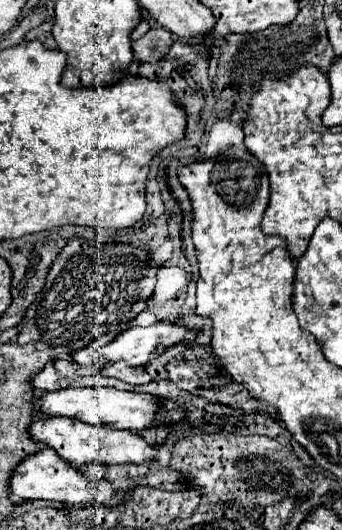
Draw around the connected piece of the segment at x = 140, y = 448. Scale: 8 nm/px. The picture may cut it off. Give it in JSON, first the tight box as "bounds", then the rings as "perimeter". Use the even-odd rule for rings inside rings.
{"bounds":[29,417,155,467],"perimeter":[[[47,417],[31,423],[29,435],[35,443],[43,443],[51,449],[55,449],[61,459],[71,463],[73,467],[81,467],[91,461],[105,461],[105,463],[145,463],[153,457],[155,449],[149,445],[143,437],[131,433],[131,431],[119,431],[113,427],[95,427],[89,423],[79,423],[77,419],[67,419],[67,417]]]}

